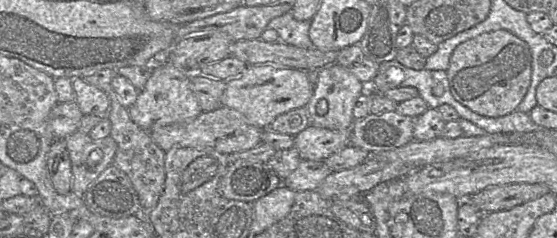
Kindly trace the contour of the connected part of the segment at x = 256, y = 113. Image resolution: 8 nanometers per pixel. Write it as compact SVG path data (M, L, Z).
M248 65L244 73L226 81L222 106L239 111L251 124L266 130L277 116L305 108L312 95L313 85L306 71L275 65Z

